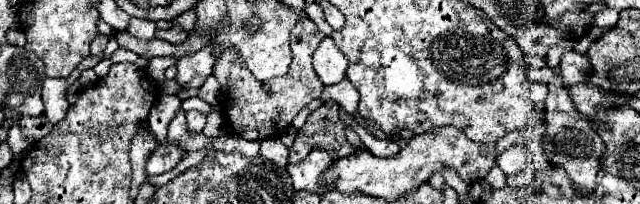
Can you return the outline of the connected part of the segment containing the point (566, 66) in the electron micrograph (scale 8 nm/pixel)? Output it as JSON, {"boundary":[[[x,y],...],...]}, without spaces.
{"boundary":[[[568,50],[560,58],[560,70],[564,74],[564,80],[570,84],[588,84],[588,78],[592,74],[588,58],[576,54],[574,50]]]}

